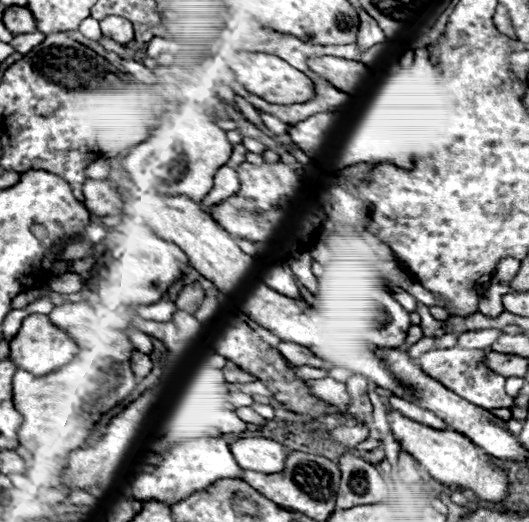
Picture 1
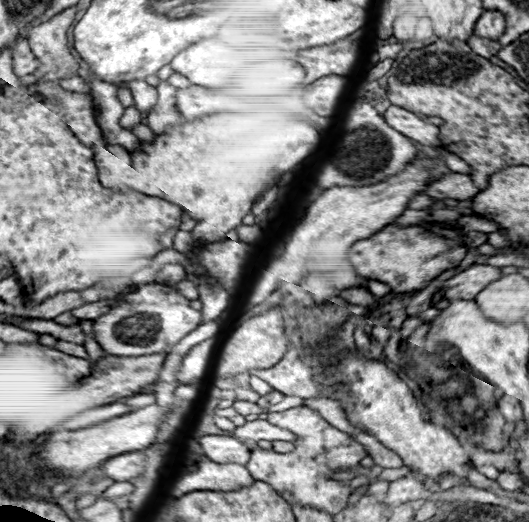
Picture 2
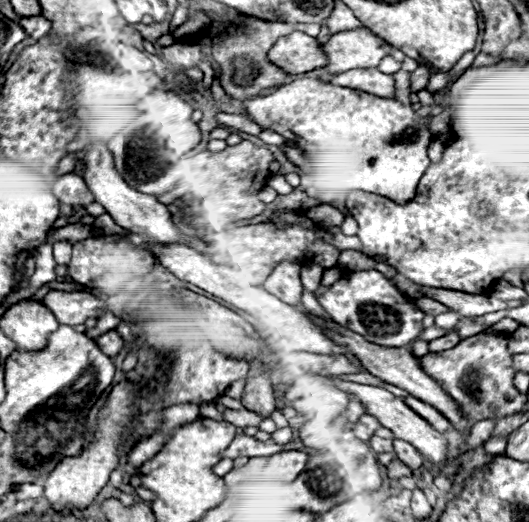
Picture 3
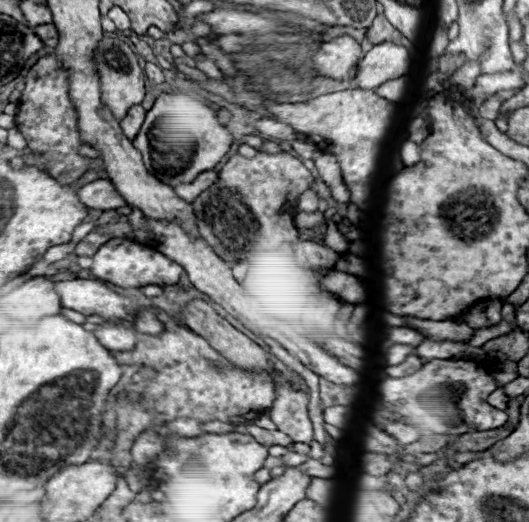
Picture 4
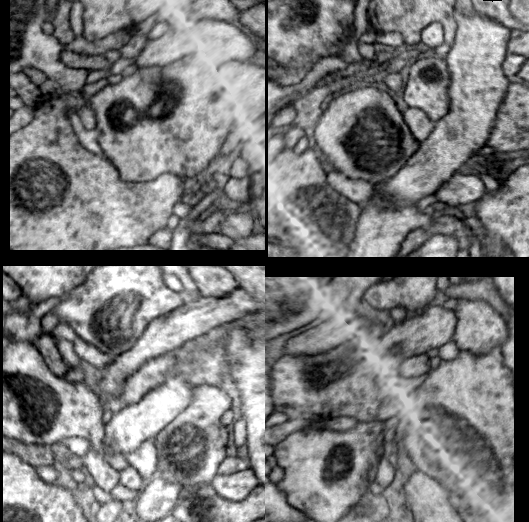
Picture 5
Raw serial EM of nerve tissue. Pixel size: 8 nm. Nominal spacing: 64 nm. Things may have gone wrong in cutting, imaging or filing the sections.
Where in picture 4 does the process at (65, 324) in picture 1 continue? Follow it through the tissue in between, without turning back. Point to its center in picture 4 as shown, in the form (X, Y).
(89, 296)

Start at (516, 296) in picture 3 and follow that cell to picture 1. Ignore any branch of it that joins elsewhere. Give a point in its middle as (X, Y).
(491, 307)

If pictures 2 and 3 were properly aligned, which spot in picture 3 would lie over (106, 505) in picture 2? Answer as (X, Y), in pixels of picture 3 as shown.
(420, 501)

